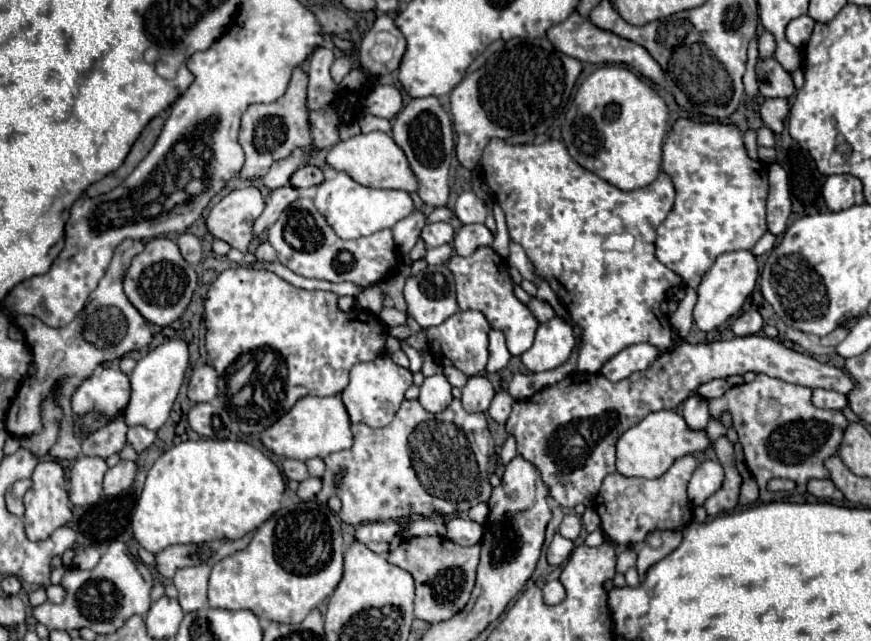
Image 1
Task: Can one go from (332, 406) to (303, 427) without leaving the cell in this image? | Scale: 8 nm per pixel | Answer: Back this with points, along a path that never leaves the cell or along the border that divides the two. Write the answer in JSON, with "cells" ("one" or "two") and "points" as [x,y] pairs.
{"cells":"one","points":[[320,415]]}

